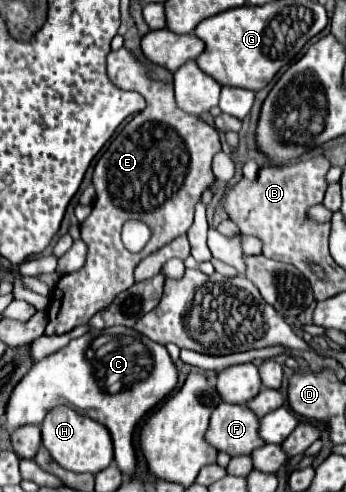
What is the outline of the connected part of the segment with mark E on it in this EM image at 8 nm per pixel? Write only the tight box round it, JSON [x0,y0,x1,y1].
[45,47,221,335]

